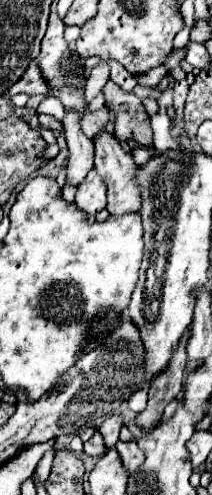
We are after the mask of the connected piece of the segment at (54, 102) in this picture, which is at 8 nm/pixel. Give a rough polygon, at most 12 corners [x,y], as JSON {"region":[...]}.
{"region":[[46,97],[38,113],[64,117],[64,105],[58,97]]}

